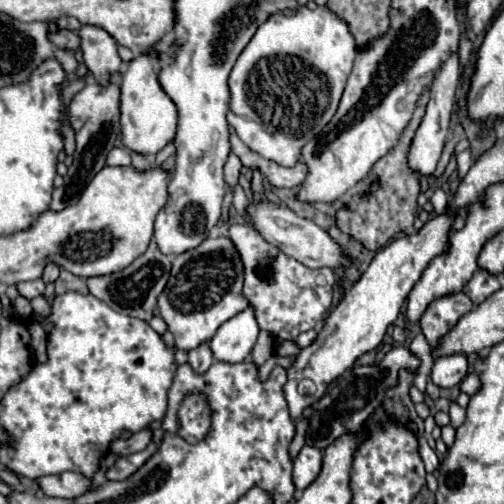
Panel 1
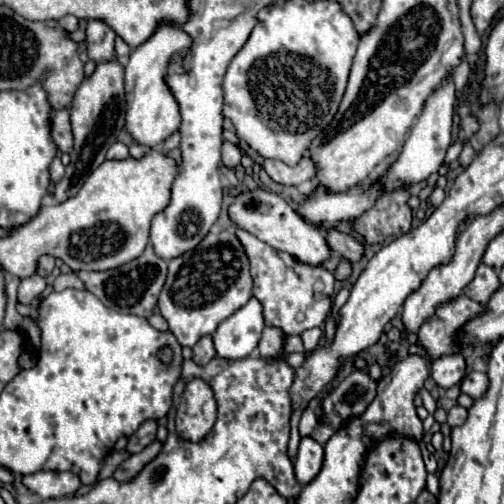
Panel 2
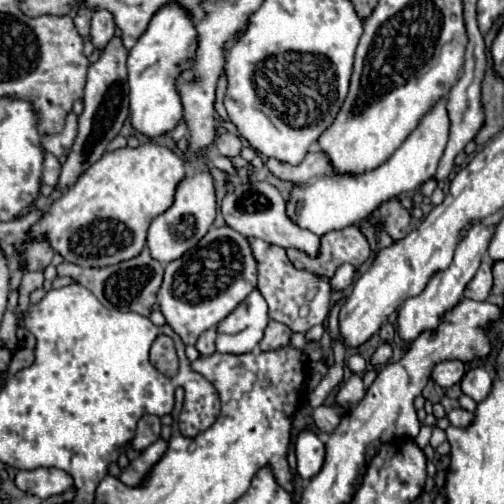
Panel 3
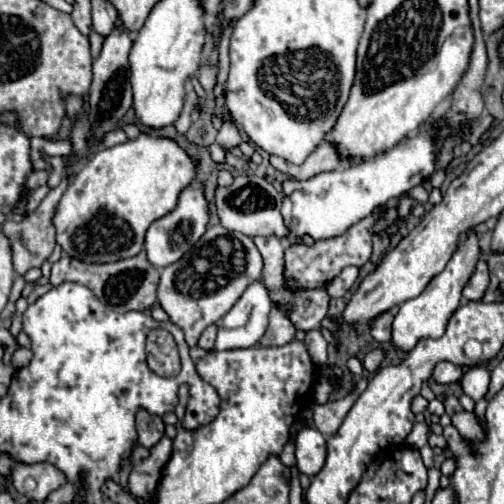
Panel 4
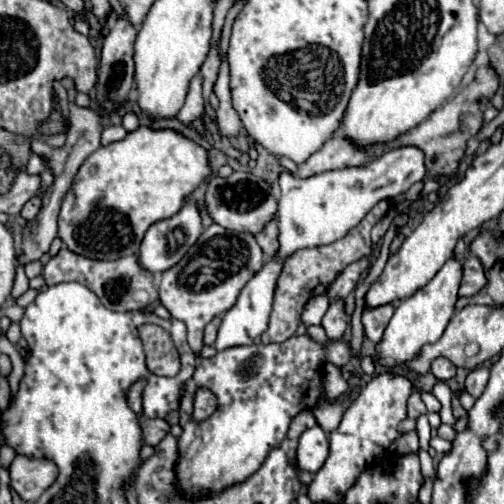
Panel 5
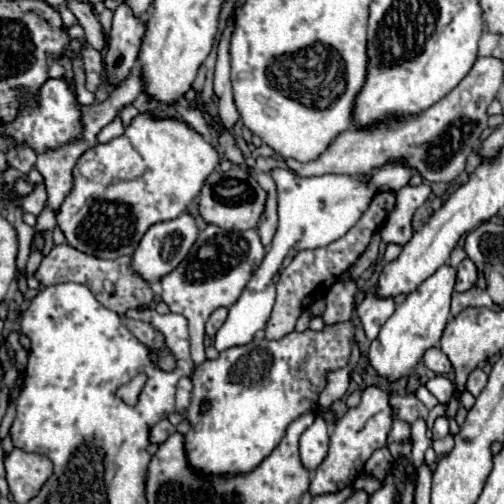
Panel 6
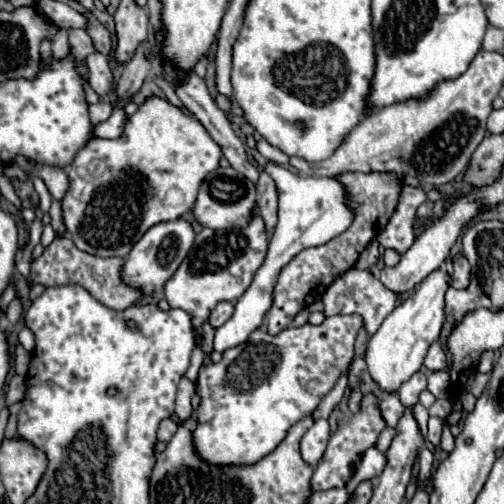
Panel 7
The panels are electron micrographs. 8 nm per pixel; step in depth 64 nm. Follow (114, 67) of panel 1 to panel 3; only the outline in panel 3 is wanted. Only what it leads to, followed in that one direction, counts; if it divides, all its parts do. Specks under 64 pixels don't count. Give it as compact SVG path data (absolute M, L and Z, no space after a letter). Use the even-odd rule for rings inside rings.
M94 10L92 12L92 24L90 24L90 40L98 52L104 52L108 42L114 38L116 26L110 12Z

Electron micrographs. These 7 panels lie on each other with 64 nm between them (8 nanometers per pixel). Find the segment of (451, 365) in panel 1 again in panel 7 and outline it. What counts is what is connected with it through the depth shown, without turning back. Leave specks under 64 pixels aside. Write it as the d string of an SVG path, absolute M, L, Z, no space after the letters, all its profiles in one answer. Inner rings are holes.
M440 342L432 344L432 348L428 350L428 354L424 358L424 366L428 370L448 370L448 358L446 358L446 352L442 350Z

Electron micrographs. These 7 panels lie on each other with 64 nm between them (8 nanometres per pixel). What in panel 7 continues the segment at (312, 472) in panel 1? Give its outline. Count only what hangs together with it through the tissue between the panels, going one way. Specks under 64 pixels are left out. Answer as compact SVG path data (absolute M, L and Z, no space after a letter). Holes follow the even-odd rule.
M316 420L314 426L302 436L300 442L300 452L302 452L302 460L310 466L316 466L320 462L320 458L324 456L326 444L330 438L330 426L326 420Z

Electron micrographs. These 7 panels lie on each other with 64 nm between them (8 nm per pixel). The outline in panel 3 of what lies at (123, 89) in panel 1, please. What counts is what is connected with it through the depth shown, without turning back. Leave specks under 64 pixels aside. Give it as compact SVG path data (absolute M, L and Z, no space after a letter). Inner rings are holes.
M168 4L156 12L150 20L148 32L136 42L136 46L128 54L128 86L130 86L130 122L134 132L148 136L150 140L174 130L182 120L182 104L180 96L174 90L176 76L180 72L180 64L192 68L194 52L196 52L198 36L192 20L186 12Z

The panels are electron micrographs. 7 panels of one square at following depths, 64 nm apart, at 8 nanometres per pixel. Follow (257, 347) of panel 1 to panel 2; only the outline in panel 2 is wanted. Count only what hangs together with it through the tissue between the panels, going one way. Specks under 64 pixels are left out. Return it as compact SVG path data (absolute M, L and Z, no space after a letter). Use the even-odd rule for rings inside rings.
M264 328L258 344L258 356L260 358L278 356L282 352L282 340L284 340L284 334L278 328Z

